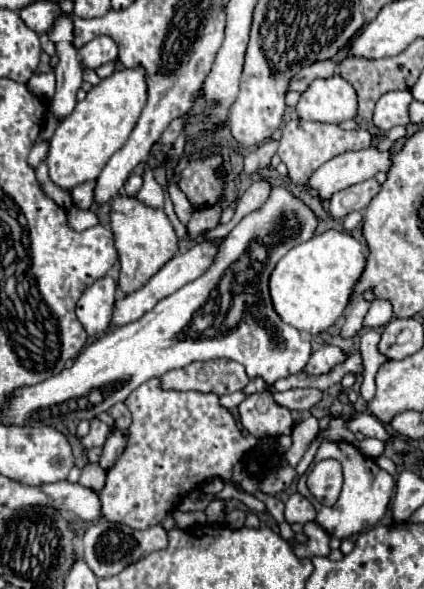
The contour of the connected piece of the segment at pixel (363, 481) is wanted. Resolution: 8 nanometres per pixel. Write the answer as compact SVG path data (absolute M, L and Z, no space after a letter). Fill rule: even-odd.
M324 441L314 457L314 463L322 461L322 459L336 459L340 461L342 469L344 469L344 487L342 493L338 497L338 501L332 507L322 505L306 487L306 475L302 475L298 479L298 493L302 493L314 507L316 507L316 523L320 527L324 527L330 535L338 537L338 539L348 539L352 535L358 535L364 529L374 527L386 513L388 503L392 499L392 491L394 491L394 477L390 473L386 473L384 469L380 469L376 465L374 459L366 457L360 453L360 449L356 449L350 443L344 441Z

